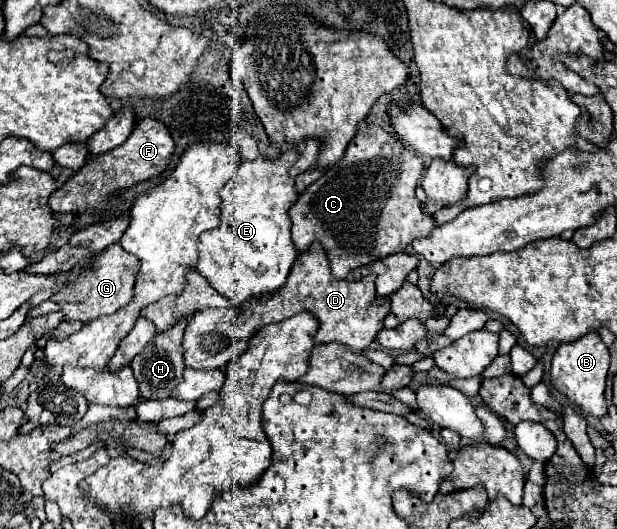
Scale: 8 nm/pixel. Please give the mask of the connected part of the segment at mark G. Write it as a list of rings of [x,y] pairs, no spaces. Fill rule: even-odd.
[[[111,244],[95,256],[95,264],[91,266],[93,266],[91,272],[79,272],[77,278],[67,284],[67,288],[61,288],[49,300],[31,308],[27,316],[35,318],[53,310],[61,310],[65,314],[65,320],[91,322],[99,316],[113,314],[119,308],[127,306],[133,298],[133,286],[135,286],[135,274],[139,270],[139,260],[131,256],[129,252],[125,252],[119,244]]]

